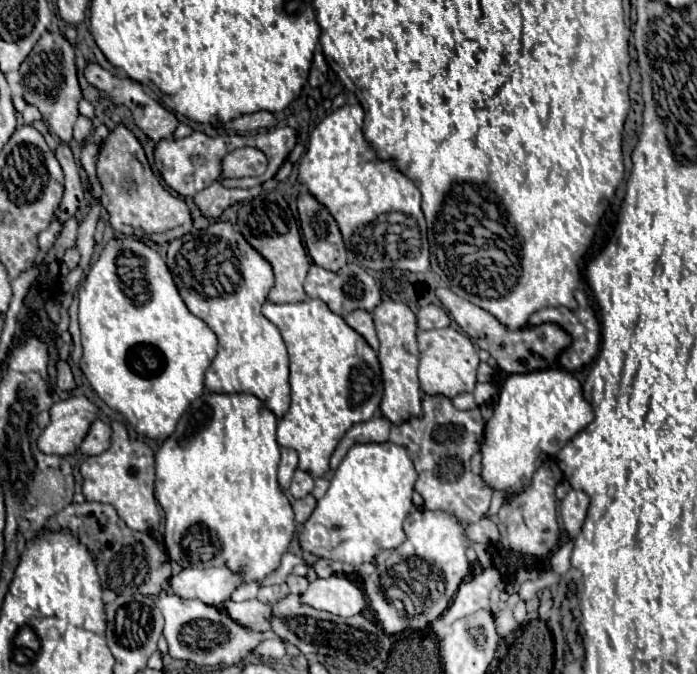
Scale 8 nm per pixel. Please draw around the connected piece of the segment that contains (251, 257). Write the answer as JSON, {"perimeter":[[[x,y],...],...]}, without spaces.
{"perimeter":[[[213,223],[205,231],[189,233],[169,243],[167,267],[183,297],[187,309],[207,323],[219,339],[219,351],[205,375],[205,389],[211,393],[249,393],[265,403],[265,407],[281,419],[289,409],[289,357],[279,329],[261,315],[261,305],[273,287],[271,265],[235,231],[229,223]]]}

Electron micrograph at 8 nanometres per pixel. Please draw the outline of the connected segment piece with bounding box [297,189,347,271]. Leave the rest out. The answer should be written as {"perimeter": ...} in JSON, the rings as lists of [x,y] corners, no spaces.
{"perimeter":[[[305,189],[299,193],[297,207],[303,239],[313,263],[327,271],[341,269],[347,263],[347,249],[331,213]]]}

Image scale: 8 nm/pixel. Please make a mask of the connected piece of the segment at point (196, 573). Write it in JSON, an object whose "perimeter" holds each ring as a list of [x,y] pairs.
{"perimeter":[[[185,567],[169,583],[181,599],[199,599],[219,607],[241,585],[241,577],[229,573],[227,567]]]}

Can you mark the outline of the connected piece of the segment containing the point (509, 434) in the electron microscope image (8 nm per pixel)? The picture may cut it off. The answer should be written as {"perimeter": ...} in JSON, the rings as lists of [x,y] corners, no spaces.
{"perimeter":[[[545,369],[537,373],[523,373],[523,375],[509,375],[505,385],[501,387],[499,401],[495,405],[493,417],[485,423],[485,435],[481,443],[481,481],[495,489],[505,493],[507,497],[513,497],[527,489],[531,485],[531,477],[535,469],[549,457],[557,455],[565,443],[585,429],[593,421],[593,409],[591,405],[581,397],[581,383],[565,369]]]}

